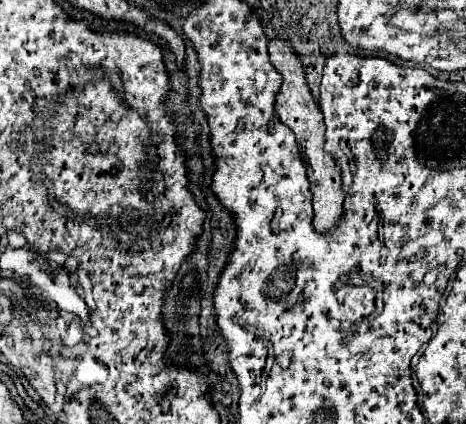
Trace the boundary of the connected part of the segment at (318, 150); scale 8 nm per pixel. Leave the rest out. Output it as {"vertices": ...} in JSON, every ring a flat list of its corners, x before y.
{"vertices":[[274,38,272,42,268,42,268,52,270,52,270,62,276,66,276,70,284,76,280,94,276,96,276,112,282,124,286,124,296,140,300,140,302,146,302,156,306,162,306,172,310,178,310,190,314,194,314,228,324,232,330,230,340,218,342,218,342,202,344,202,344,192,342,192,342,176,340,170,334,162,334,158,330,154,326,154,324,150,324,118,322,118,322,110,318,108,316,100,312,98,312,92,306,84,306,76,304,76,304,66,296,54,296,50,292,48,292,44,288,40,282,38]]}

